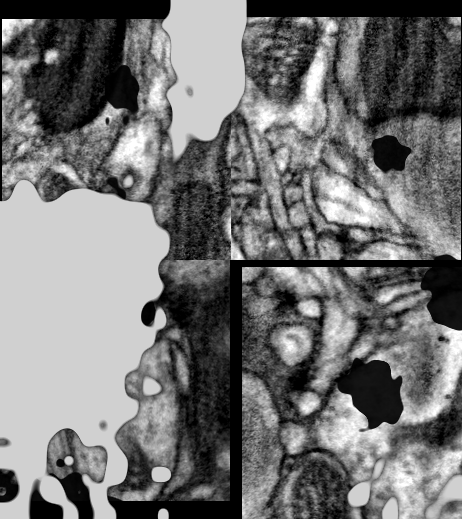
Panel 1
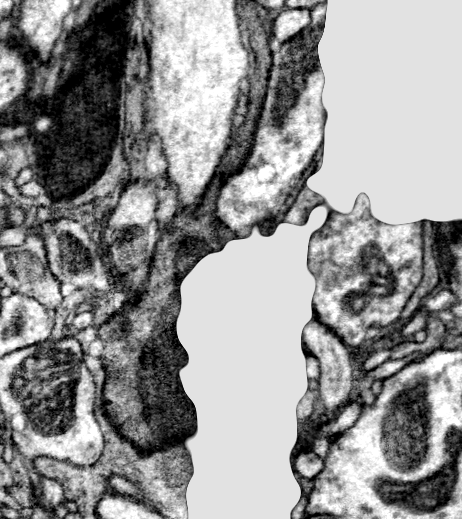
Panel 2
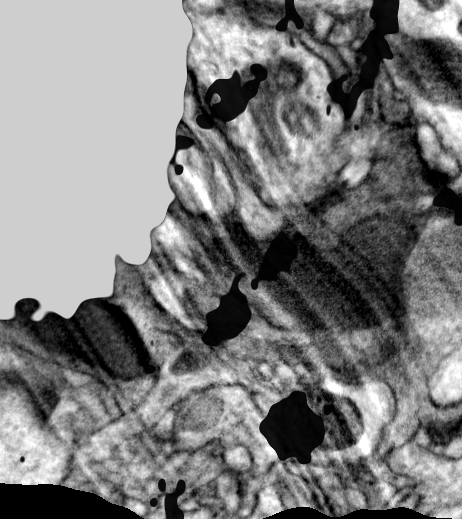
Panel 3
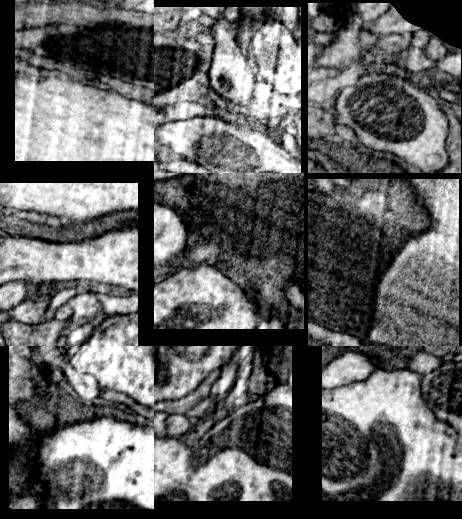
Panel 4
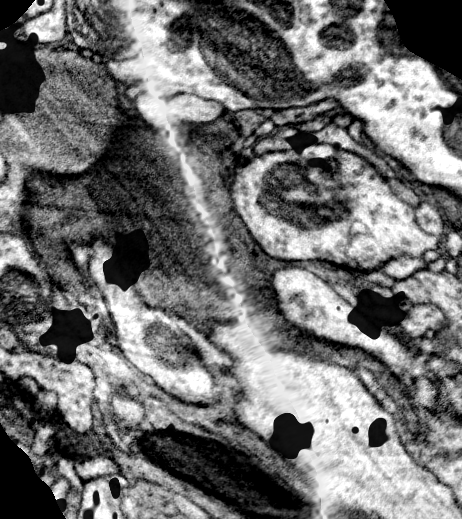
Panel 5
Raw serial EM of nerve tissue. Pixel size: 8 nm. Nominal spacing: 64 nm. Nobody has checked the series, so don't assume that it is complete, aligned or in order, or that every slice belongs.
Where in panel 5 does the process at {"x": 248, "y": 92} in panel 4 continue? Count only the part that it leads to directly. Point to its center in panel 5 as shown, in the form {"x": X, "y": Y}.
{"x": 127, "y": 411}

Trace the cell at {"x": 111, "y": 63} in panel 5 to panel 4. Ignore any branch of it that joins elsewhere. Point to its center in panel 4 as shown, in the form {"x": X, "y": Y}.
{"x": 423, "y": 364}

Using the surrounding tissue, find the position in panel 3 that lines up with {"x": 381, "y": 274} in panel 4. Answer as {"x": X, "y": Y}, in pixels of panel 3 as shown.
{"x": 405, "y": 278}

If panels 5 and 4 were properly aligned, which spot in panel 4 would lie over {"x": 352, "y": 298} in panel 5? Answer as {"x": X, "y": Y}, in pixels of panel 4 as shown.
{"x": 108, "y": 289}

